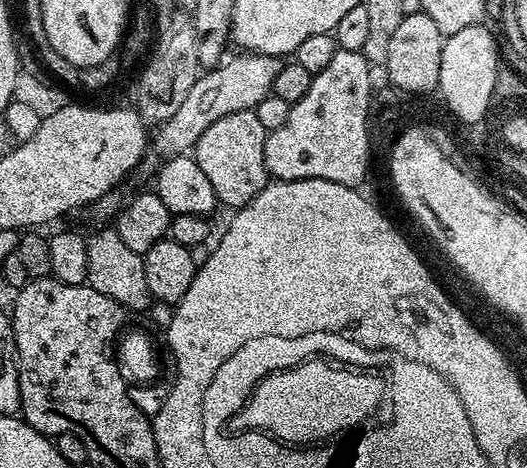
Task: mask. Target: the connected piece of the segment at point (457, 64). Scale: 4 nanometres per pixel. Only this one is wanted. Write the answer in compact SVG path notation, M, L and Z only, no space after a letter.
M486 25L460 29L460 33L445 36L440 57L440 77L437 90L452 113L457 112L465 119L476 120L482 115L487 94L494 84L494 52L500 49L499 40L494 40Z

